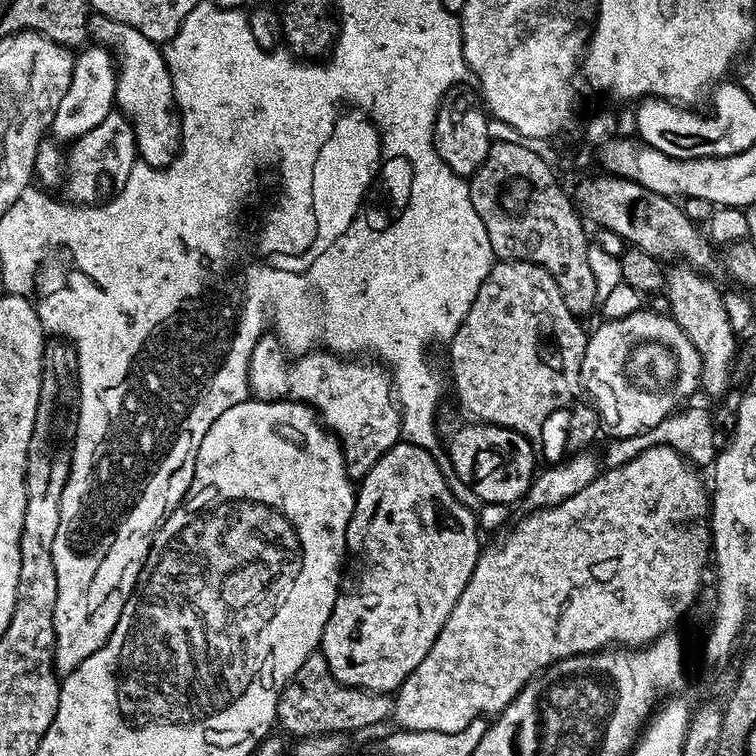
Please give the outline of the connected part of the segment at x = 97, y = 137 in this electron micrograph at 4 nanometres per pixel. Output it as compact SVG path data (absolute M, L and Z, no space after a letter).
M119 110L106 114L94 130L86 130L82 138L71 141L69 148L72 149L66 152L62 189L68 195L65 197L77 206L92 206L101 199L100 176L123 178L138 160L135 130L128 117Z

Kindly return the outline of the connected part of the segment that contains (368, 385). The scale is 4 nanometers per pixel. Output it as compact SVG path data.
M265 334L261 336L260 341L254 346L254 354L250 360L250 366L248 367L248 387L251 395L257 400L283 400L285 398L291 398L300 401L301 404L308 405L308 407L316 413L321 425L339 440L340 449L344 451L344 461L346 462L348 475L352 477L353 481L359 482L363 480L364 476L370 470L370 466L374 466L374 462L378 462L378 458L382 458L382 454L386 454L395 444L401 443L400 422L402 419L402 412L396 403L392 378L386 371L385 365L380 362L368 362L372 364L352 364L356 362L349 362L347 359L341 358L339 355L333 354L328 350L313 350L307 354L301 355L299 359L297 359L300 360L297 364L288 364L288 359L290 359L289 353L275 335Z

